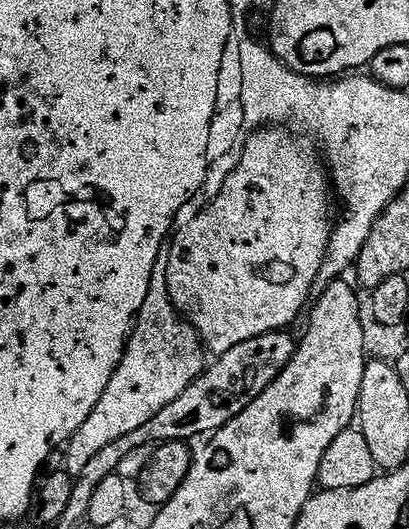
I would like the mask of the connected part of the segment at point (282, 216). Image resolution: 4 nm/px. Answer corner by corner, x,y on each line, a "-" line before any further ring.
262,129
246,140
245,151
241,154
239,164
229,174
229,179
223,184
219,196
208,208
200,211
196,216
190,217
193,219
182,230
180,227
172,237
169,246
171,250
169,252
168,249
167,252
169,263
164,263
163,266
167,276
169,299
173,302
174,308
192,326
194,332
197,333
197,337
201,339
204,349
213,356
230,352
234,346
243,344
247,340
254,340
255,337
263,336
265,333
275,333
288,328
287,326
291,325
300,316
301,309
303,309
302,314
306,309
307,303
314,293
313,285
318,285
321,262
325,259
325,252
329,248
331,223
329,224
329,204
325,200
325,194
322,191
323,186
320,180
313,178
312,172
309,171
309,166
305,163
304,152
293,142
281,142
280,136
273,130
276,129

